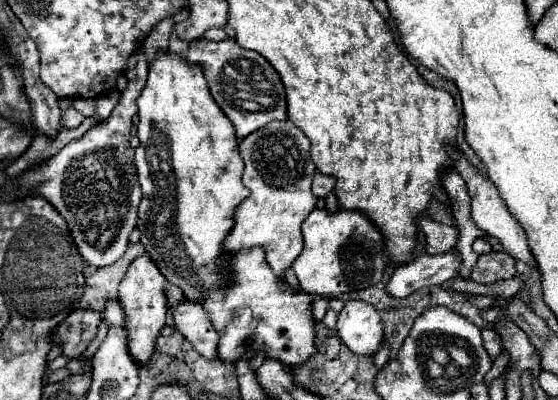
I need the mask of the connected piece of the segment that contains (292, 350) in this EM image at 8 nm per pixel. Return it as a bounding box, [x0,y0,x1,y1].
[135,49,315,365]

